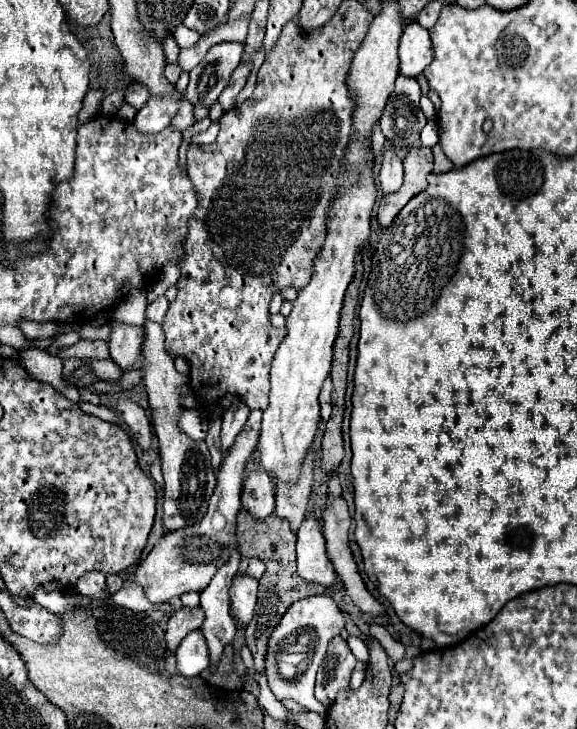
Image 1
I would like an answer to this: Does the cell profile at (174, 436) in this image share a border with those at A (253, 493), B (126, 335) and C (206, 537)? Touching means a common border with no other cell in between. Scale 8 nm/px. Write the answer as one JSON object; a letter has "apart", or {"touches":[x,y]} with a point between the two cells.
{"A":"apart","B":{"touches":[142,343]},"C":{"touches":[204,513]}}

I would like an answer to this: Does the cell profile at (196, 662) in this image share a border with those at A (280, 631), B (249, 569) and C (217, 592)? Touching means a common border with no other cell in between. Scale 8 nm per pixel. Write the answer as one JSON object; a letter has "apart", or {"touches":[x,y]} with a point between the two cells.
{"A":"apart","B":"apart","C":{"touches":[207,645]}}

